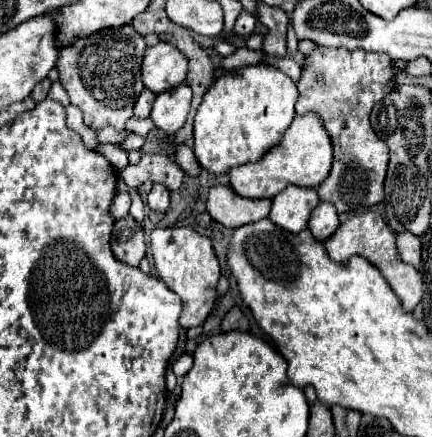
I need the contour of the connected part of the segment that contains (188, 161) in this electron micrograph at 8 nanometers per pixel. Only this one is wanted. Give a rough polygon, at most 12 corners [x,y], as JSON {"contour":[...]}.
{"contour":[[178,145],[176,163],[196,177],[200,165],[190,145]]}

